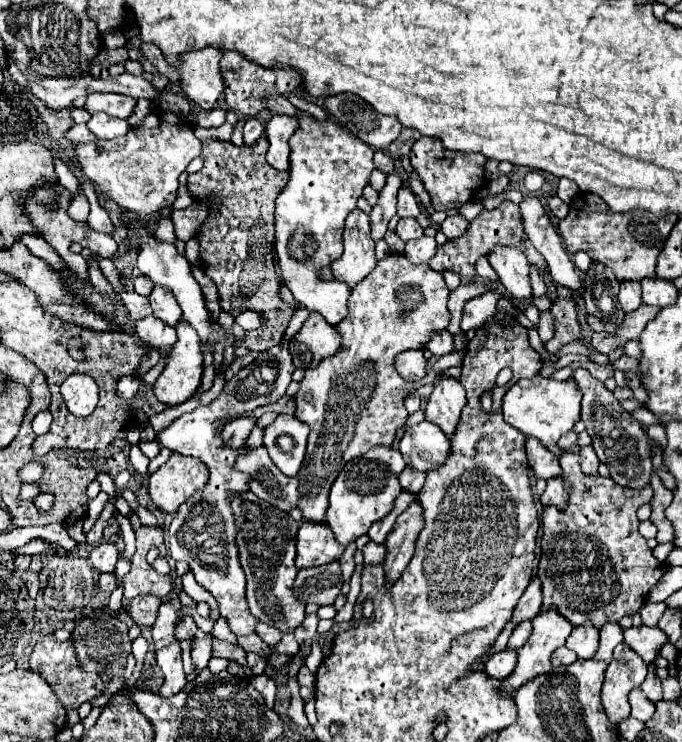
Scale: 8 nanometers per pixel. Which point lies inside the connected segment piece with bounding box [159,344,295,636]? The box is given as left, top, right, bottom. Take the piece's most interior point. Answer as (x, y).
(202, 533)

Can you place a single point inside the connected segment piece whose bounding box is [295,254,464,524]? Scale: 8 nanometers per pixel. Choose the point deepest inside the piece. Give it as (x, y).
(353, 402)

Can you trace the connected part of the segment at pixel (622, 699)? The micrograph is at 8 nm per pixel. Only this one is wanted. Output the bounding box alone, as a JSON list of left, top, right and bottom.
[603,642,647,724]

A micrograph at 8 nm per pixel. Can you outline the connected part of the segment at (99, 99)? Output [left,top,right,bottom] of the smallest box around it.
[85,94,137,118]

